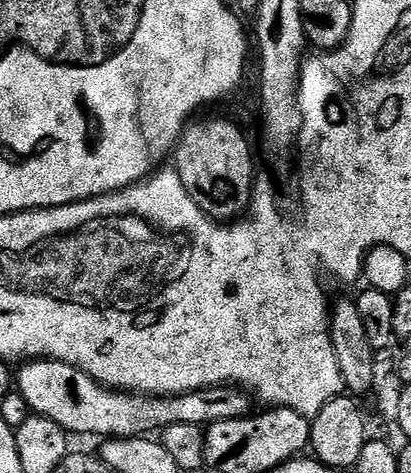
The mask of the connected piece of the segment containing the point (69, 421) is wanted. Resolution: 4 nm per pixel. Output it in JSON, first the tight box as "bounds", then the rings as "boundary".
{"bounds":[16,359,252,439],"boundary":[[[31,359],[23,362],[16,371],[16,391],[28,401],[31,412],[48,417],[48,421],[56,421],[71,436],[102,435],[116,439],[136,439],[150,437],[161,433],[173,423],[196,423],[209,425],[221,419],[243,419],[251,414],[252,399],[243,388],[227,385],[225,387],[206,387],[201,391],[190,391],[185,395],[159,397],[157,395],[139,395],[121,389],[111,389],[104,383],[97,383],[92,376],[76,369],[67,363],[55,359]]]}

